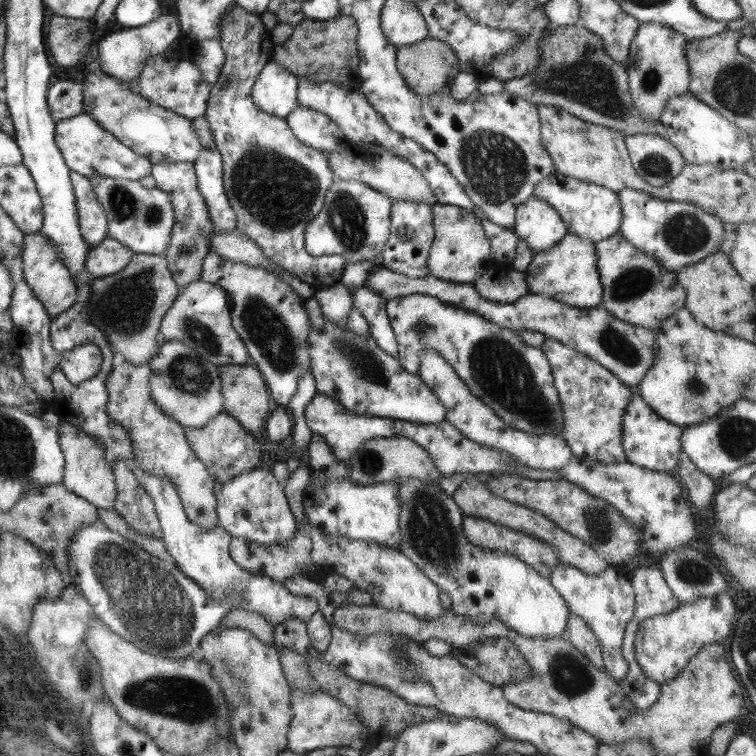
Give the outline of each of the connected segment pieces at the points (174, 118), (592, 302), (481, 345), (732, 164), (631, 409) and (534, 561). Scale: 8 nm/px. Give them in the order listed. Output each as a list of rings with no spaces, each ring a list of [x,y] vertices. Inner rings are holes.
[[[102,68],[88,73],[87,80],[83,81],[84,113],[95,118],[101,127],[112,133],[120,142],[123,142],[136,154],[148,158],[156,163],[168,162],[196,162],[200,156],[201,144],[192,120],[184,118],[163,106],[152,104],[148,99],[140,96],[138,92],[130,91],[111,76],[101,71]]]
[[[574,234],[556,244],[550,251],[538,253],[526,271],[529,291],[579,309],[591,309],[601,305],[603,289],[597,268],[595,244]]]
[[[412,294],[390,300],[387,302],[386,310],[399,348],[398,360],[408,373],[418,375],[420,353],[425,348],[430,348],[438,352],[440,357],[452,366],[471,393],[489,406],[508,426],[523,430],[526,434],[563,436],[565,416],[558,391],[554,386],[550,364],[541,348],[528,346],[519,334],[484,320],[476,312],[444,304],[424,294]],[[417,324],[426,325],[423,333],[418,332]]]
[[[690,92],[667,102],[660,126],[664,130],[663,135],[680,151],[687,164],[710,163],[724,170],[745,172],[744,165],[752,160],[753,146],[747,133]]]
[[[633,388],[633,399],[628,403],[622,423],[622,444],[627,460],[646,470],[658,470],[671,473],[679,468],[681,452],[683,452],[683,432],[680,428],[659,417],[651,406]]]
[[[476,517],[462,519],[464,534],[474,546],[487,550],[507,551],[532,567],[538,574],[548,577],[559,562],[555,550],[538,538]]]

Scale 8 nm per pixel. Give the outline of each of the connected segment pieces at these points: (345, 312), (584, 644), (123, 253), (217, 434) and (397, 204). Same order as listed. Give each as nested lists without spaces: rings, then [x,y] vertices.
[[[338,283],[326,290],[317,291],[313,298],[320,304],[325,320],[342,326],[347,325],[353,299],[351,292],[342,284]]]
[[[575,614],[568,617],[566,639],[572,643],[590,662],[602,671],[605,671],[603,652],[598,637],[590,627]]]
[[[108,238],[93,250],[90,249],[85,268],[96,278],[110,276],[128,266],[134,256],[128,247]]]
[[[222,412],[199,429],[188,427],[183,427],[183,429],[188,444],[194,454],[204,463],[216,484],[224,484],[236,475],[258,468],[264,447],[252,434],[244,430],[244,427],[235,418],[232,418],[231,414]]]
[[[394,200],[391,206],[391,236],[380,255],[382,265],[408,277],[425,277],[427,263],[435,238],[432,206],[425,202]]]

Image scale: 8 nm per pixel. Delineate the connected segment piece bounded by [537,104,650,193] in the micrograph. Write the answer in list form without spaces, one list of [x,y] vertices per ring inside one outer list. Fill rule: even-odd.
[[[537,105],[541,122],[541,141],[552,157],[555,172],[593,182],[619,193],[624,189],[649,190],[648,184],[635,173],[625,145],[625,136],[616,129],[584,122],[555,106]]]

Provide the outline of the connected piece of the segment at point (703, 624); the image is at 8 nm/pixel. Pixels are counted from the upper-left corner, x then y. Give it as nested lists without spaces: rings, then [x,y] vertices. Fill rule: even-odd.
[[[729,592],[714,594],[696,602],[682,603],[668,614],[651,616],[639,622],[633,642],[637,663],[642,672],[658,684],[670,683],[703,646],[722,643],[730,635],[732,620],[736,618],[734,596]]]

